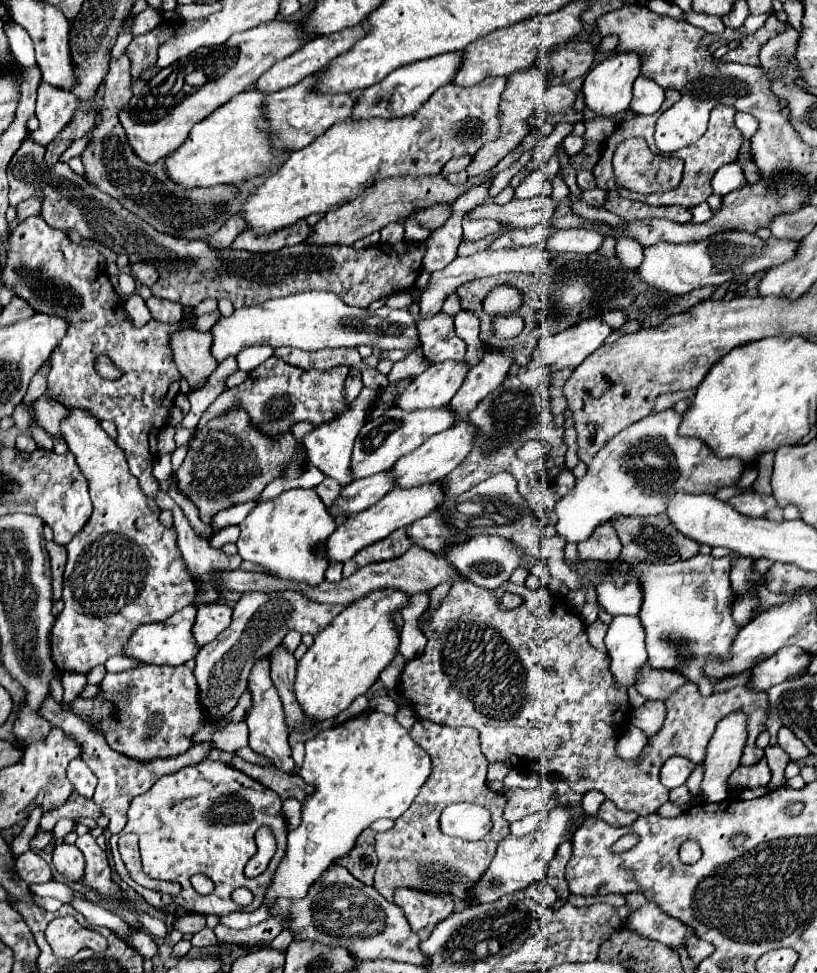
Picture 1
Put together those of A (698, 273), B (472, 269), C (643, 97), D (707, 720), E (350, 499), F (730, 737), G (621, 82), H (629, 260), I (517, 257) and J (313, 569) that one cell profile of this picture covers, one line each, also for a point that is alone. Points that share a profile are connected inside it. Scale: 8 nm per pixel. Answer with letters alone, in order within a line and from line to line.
A
B I
C
D
E
F
G
H
J

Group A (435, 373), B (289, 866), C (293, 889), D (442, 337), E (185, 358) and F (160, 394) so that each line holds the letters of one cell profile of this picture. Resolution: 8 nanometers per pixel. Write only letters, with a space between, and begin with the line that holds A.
A
B C
D
E
F

